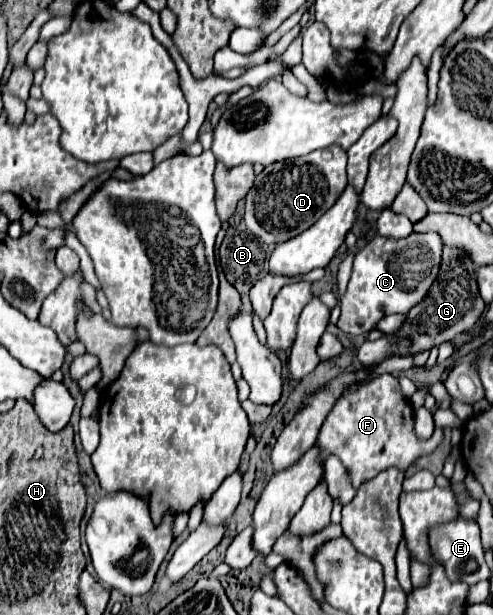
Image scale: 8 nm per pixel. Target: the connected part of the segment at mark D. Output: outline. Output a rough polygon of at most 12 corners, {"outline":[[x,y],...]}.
{"outline":[[339,146],[269,164],[245,224],[265,244],[313,226],[347,186]]}

